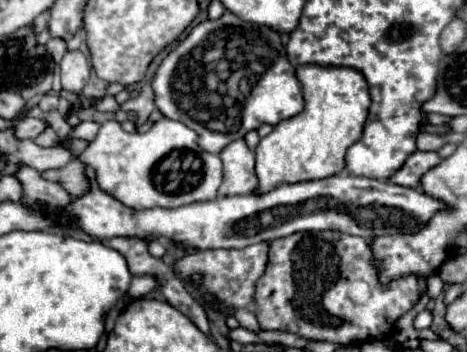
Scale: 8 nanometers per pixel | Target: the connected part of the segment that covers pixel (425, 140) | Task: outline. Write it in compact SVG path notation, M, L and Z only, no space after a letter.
M420 132L416 136L418 150L438 150L444 144L446 144L446 136L436 136L436 134L426 134L426 132Z

